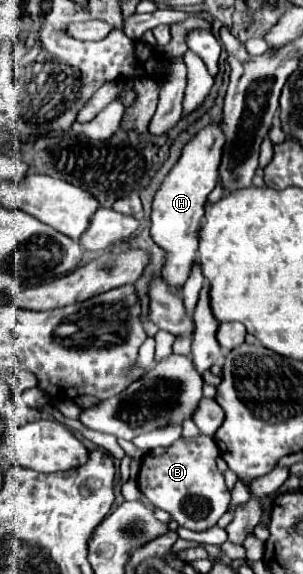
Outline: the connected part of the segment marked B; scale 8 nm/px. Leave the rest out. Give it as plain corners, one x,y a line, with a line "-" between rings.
199,435
193,439
177,439
169,447
157,447
141,457
139,491
159,509
167,511
181,527
205,531
215,527
219,517
227,511
231,495
225,479
217,469
219,449
211,437

